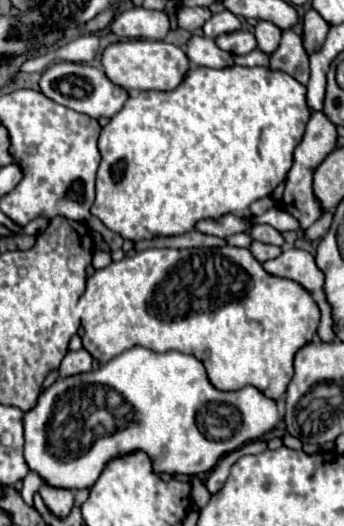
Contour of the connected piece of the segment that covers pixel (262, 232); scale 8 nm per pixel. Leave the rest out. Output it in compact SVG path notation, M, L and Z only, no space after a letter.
M267 224L253 226L253 228L249 230L249 236L251 236L253 240L265 242L265 244L275 244L275 246L283 246L283 244L285 244L281 232L277 232L273 226L267 226Z

